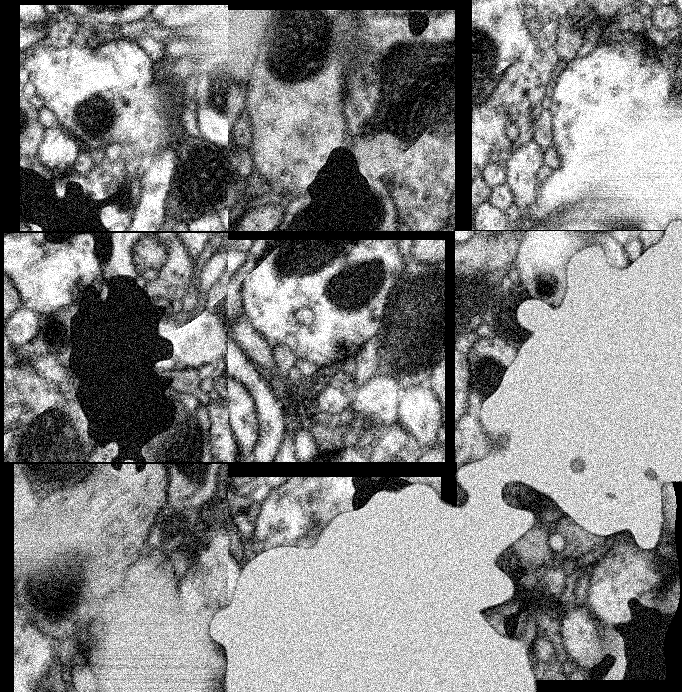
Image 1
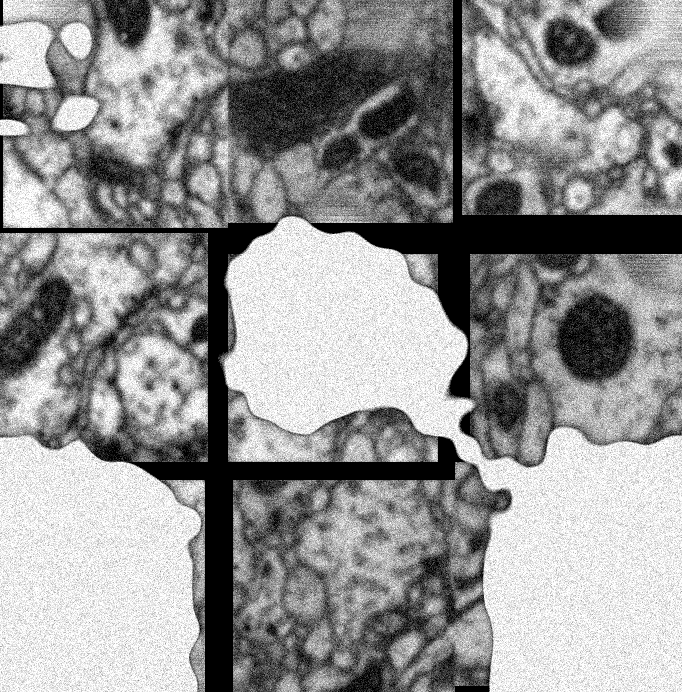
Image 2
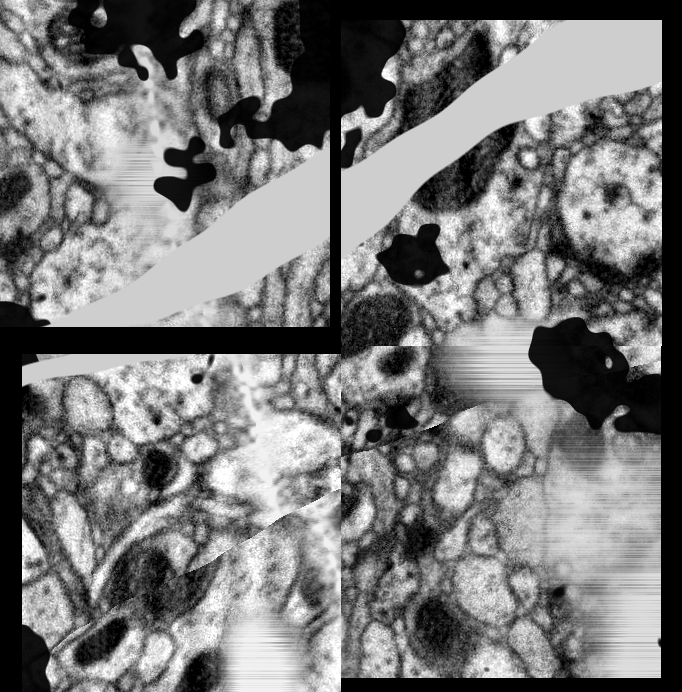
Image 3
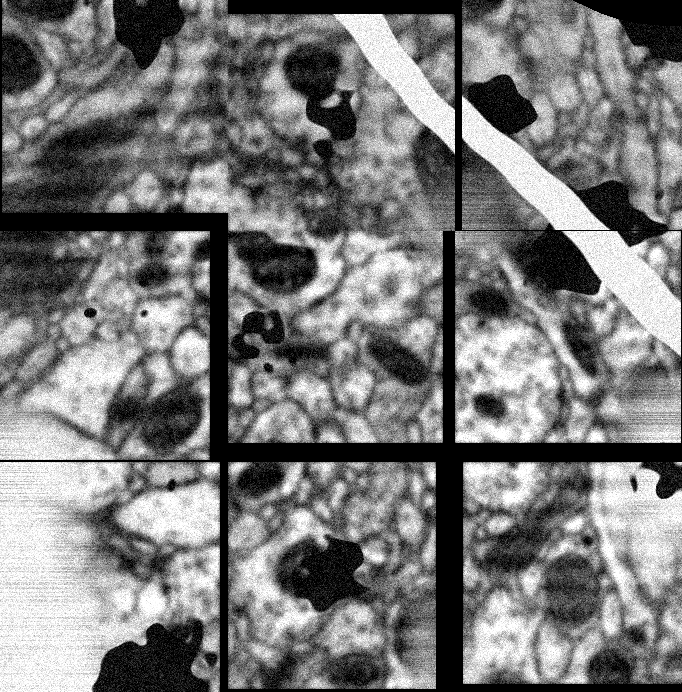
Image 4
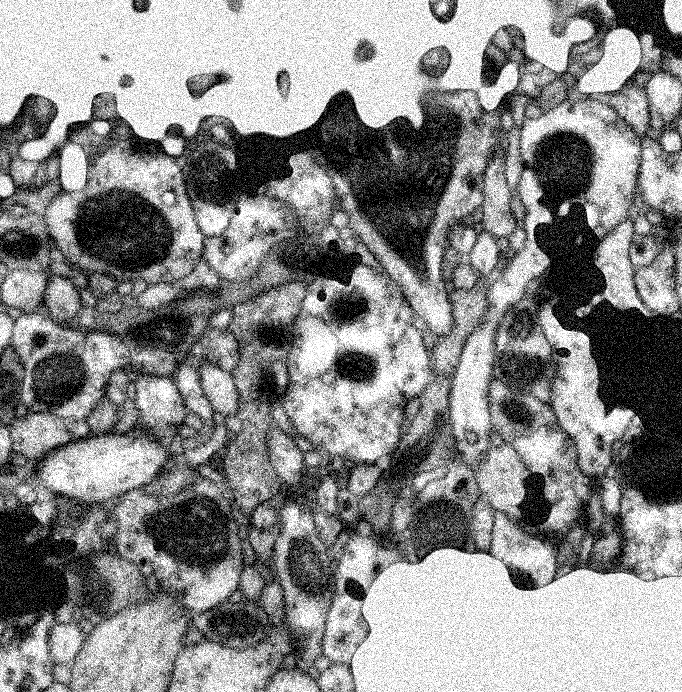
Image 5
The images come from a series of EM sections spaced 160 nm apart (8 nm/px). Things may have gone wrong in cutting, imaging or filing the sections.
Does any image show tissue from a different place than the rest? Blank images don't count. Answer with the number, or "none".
none

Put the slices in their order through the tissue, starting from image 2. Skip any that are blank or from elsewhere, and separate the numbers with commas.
2, 3, 1, 5, 4

